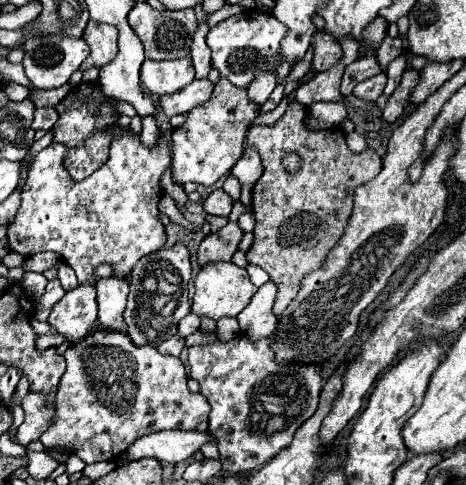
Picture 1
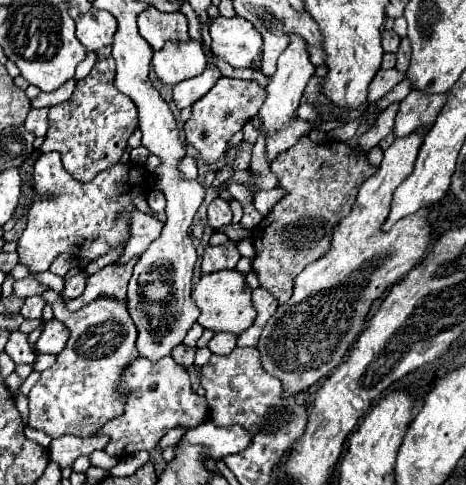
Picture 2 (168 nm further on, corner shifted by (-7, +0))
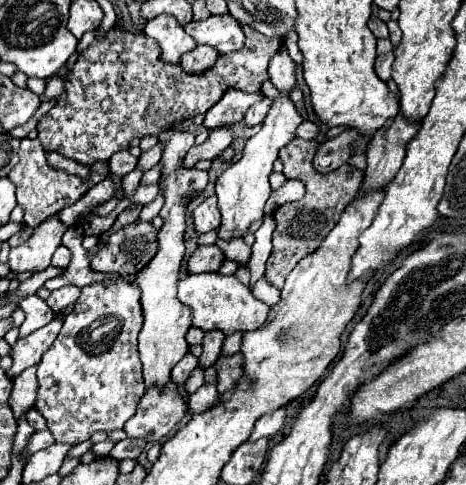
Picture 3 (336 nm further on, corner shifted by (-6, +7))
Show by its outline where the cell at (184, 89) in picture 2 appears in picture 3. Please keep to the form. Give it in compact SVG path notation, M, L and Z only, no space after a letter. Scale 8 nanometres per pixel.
M198 44L192 52L186 52L180 62L182 62L182 68L186 68L186 72L198 74L208 70L216 58L218 58L218 50L214 46Z

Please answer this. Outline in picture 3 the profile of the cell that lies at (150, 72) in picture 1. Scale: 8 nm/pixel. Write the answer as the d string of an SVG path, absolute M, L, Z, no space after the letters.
M160 14L148 20L144 34L156 38L162 48L162 60L168 60L170 64L178 64L182 54L196 48L196 40L184 32L184 28L172 14Z

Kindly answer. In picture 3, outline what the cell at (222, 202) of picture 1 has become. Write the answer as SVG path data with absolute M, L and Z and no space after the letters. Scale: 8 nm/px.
M216 196L206 198L202 204L196 206L196 210L192 212L192 224L198 234L206 234L220 226L220 210L216 204Z

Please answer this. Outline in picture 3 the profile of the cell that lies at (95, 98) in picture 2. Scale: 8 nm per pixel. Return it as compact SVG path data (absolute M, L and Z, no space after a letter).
M242 26L244 30L244 48L232 54L220 54L214 66L202 74L190 74L180 64L168 64L160 58L162 50L156 40L148 36L132 34L126 30L108 30L104 38L96 38L76 60L70 72L64 78L64 92L58 104L38 122L38 140L46 152L58 152L64 158L72 158L80 164L106 162L112 154L120 150L128 150L130 140L136 136L158 136L164 130L174 128L176 124L194 118L198 114L206 114L226 90L236 88L242 92L258 92L262 82L268 80L268 64L272 56L282 48L282 38L268 38L256 32L250 26Z

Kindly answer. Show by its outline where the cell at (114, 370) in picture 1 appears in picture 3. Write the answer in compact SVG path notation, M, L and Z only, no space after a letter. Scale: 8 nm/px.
M170 382L162 392L158 392L158 388L148 388L124 430L132 438L146 438L148 444L162 442L162 438L182 420L184 412L186 404L174 382Z

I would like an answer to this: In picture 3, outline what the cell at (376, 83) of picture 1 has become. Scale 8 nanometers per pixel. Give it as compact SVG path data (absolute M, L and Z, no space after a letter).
M388 52L388 54L382 54L376 58L376 74L380 80L388 82L390 80L390 72L392 72L392 62L394 62L394 54Z

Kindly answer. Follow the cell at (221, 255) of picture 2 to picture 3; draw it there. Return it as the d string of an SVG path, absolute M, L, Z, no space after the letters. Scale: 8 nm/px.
M198 246L196 252L188 258L188 272L190 274L204 274L204 272L216 272L224 262L222 250L212 246Z

